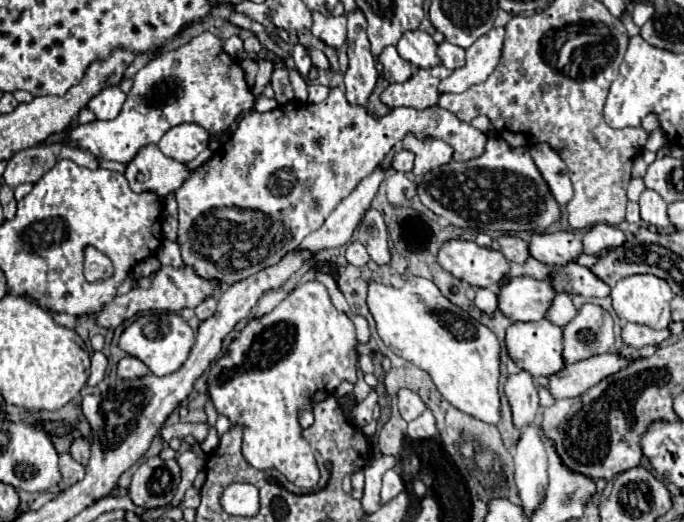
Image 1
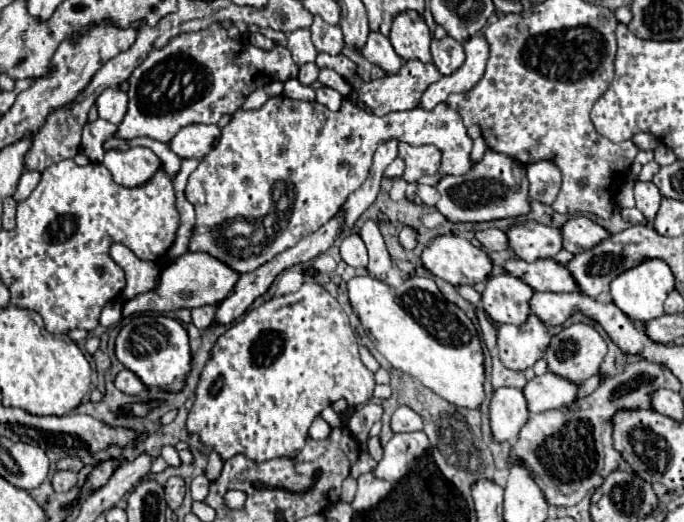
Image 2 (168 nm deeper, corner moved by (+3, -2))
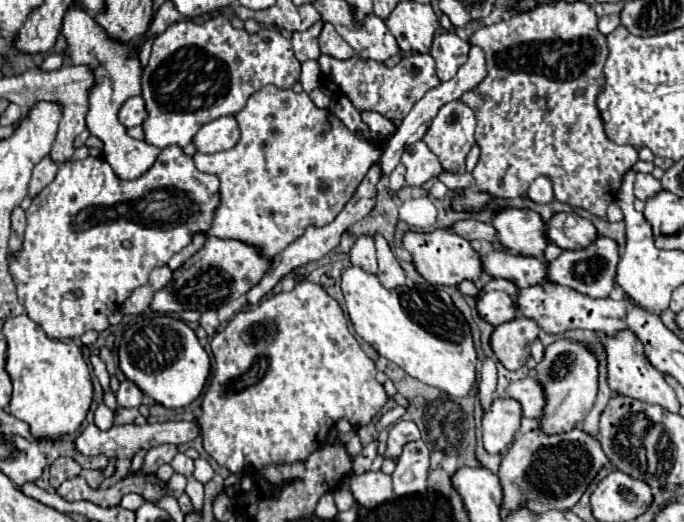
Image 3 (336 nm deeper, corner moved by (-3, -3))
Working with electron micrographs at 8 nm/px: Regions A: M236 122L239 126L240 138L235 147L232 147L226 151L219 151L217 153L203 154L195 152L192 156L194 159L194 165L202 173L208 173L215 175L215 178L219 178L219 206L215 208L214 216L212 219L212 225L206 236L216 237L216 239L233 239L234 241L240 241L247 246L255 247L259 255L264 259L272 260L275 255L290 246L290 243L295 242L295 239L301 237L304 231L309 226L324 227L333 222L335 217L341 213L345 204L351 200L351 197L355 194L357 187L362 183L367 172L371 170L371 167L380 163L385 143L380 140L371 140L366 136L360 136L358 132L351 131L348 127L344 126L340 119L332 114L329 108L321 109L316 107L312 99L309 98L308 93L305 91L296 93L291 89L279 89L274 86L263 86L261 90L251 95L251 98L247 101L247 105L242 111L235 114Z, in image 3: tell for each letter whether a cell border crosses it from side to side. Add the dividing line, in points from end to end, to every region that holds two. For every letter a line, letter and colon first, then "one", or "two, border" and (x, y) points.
A: one

